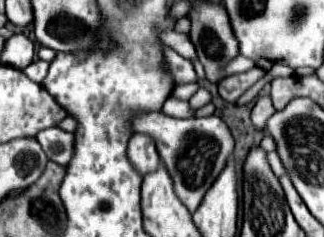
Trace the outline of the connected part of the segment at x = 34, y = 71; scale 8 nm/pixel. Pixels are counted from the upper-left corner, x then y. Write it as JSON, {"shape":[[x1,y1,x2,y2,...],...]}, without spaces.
{"shape":[[36,59,36,61,34,61,34,63,30,63,24,71,26,71,26,75,28,75,34,83,42,83,42,81,44,81,44,77,48,75,48,67,50,67,50,63,48,63,48,61]]}

